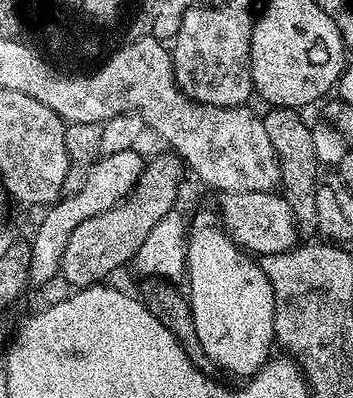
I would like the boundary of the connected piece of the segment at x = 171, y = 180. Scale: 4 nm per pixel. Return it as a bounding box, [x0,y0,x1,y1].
[60,153,183,288]

